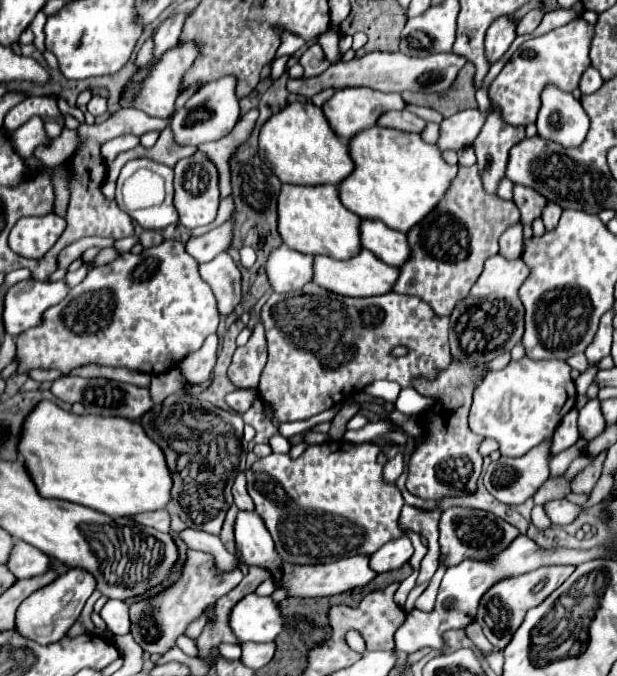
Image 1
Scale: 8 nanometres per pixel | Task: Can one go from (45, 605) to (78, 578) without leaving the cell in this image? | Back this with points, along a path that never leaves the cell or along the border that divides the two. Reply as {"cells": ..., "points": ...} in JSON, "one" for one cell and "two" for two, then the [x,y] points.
{"cells":"one","points":[[60,586]]}

